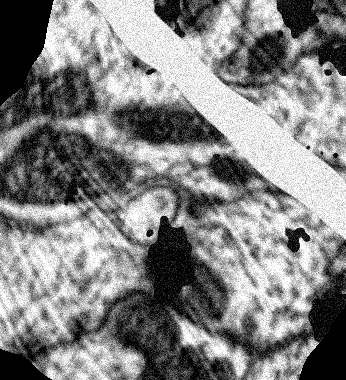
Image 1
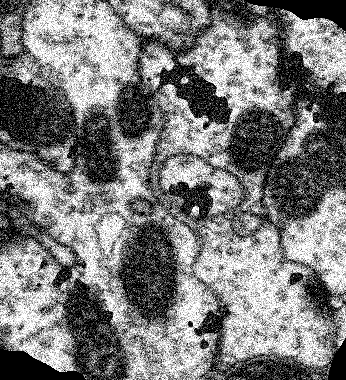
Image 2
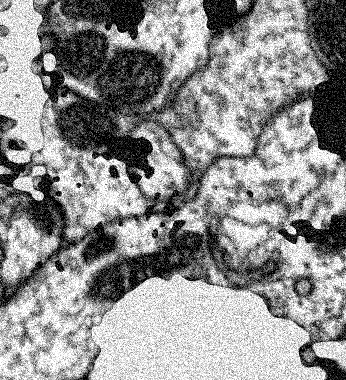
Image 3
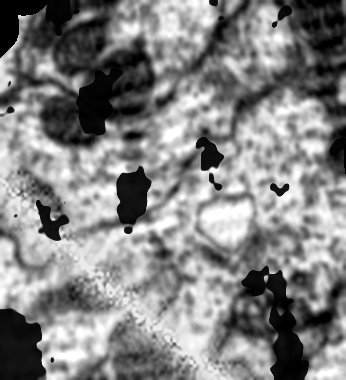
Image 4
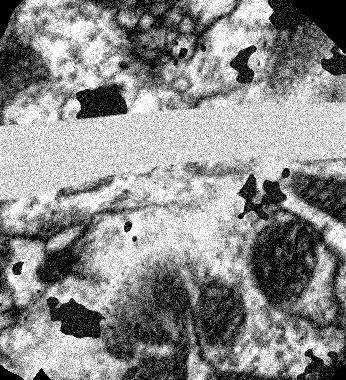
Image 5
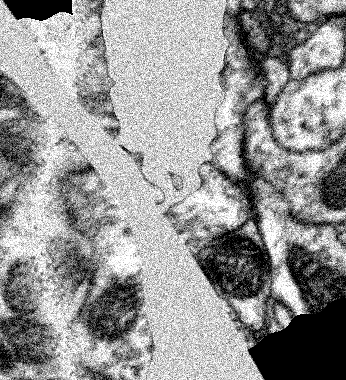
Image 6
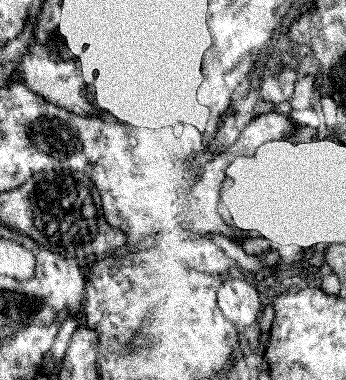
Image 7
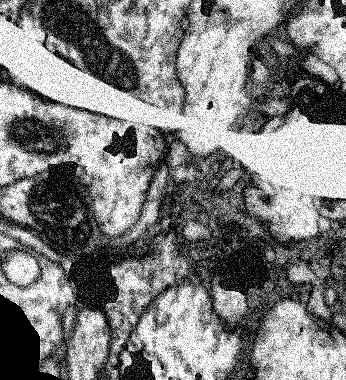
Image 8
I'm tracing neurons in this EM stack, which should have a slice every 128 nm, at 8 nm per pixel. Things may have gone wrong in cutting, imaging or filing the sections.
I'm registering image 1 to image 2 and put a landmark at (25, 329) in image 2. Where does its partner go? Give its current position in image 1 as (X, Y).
(63, 26)

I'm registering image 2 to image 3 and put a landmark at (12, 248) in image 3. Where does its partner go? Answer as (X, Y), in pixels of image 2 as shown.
(165, 14)

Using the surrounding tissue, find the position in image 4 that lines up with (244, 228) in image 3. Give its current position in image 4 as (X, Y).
(226, 224)

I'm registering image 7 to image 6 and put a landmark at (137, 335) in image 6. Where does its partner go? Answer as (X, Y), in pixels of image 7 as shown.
(36, 157)

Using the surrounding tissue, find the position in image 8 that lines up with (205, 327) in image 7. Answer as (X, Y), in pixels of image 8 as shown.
(203, 356)

